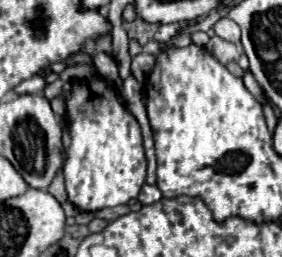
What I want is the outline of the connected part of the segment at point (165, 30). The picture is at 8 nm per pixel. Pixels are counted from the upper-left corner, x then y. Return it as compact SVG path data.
M186 21L186 23L172 23L172 25L160 25L158 27L158 31L156 31L156 35L154 35L154 39L156 41L172 41L176 35L178 35L178 29L180 27L184 27L184 25L188 25L188 23L192 23L192 21Z

